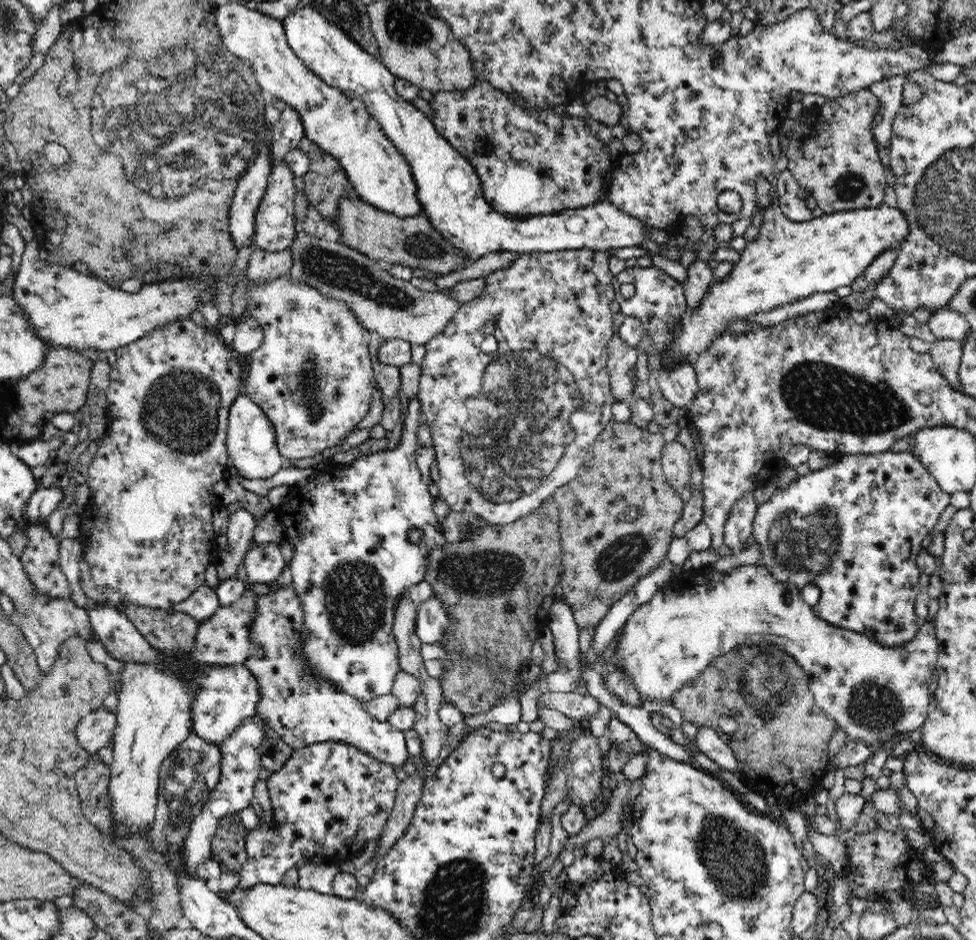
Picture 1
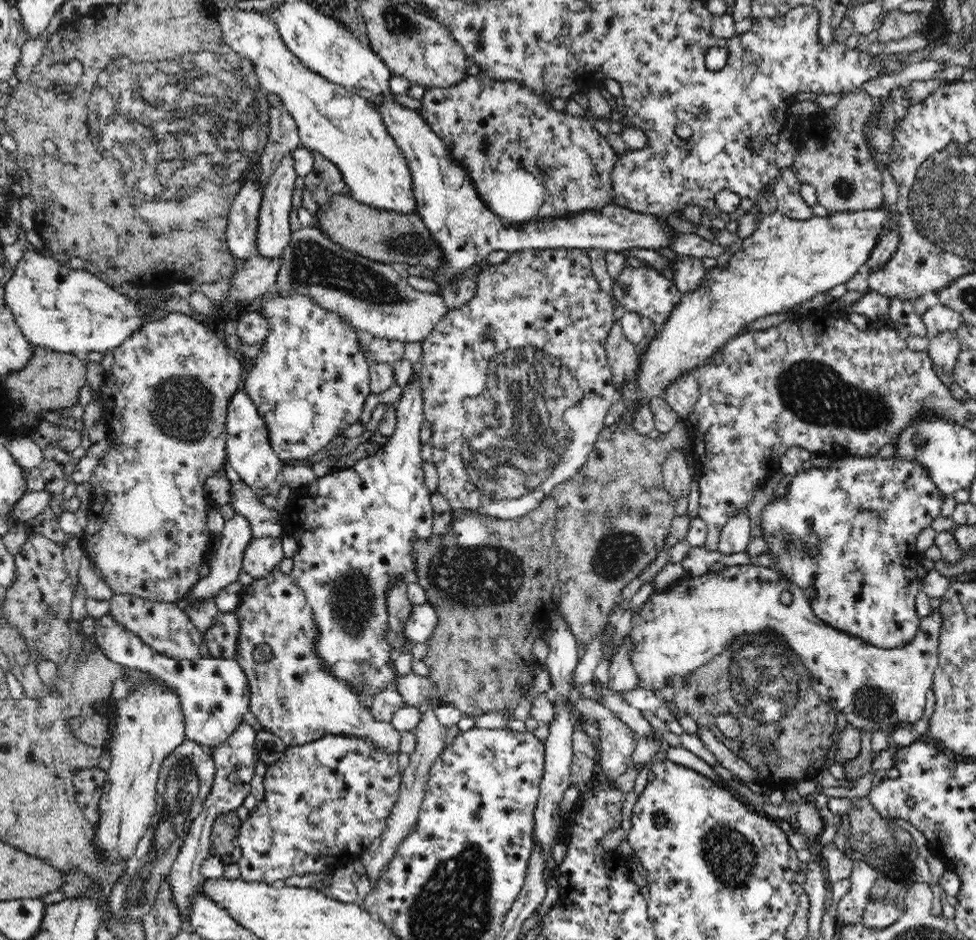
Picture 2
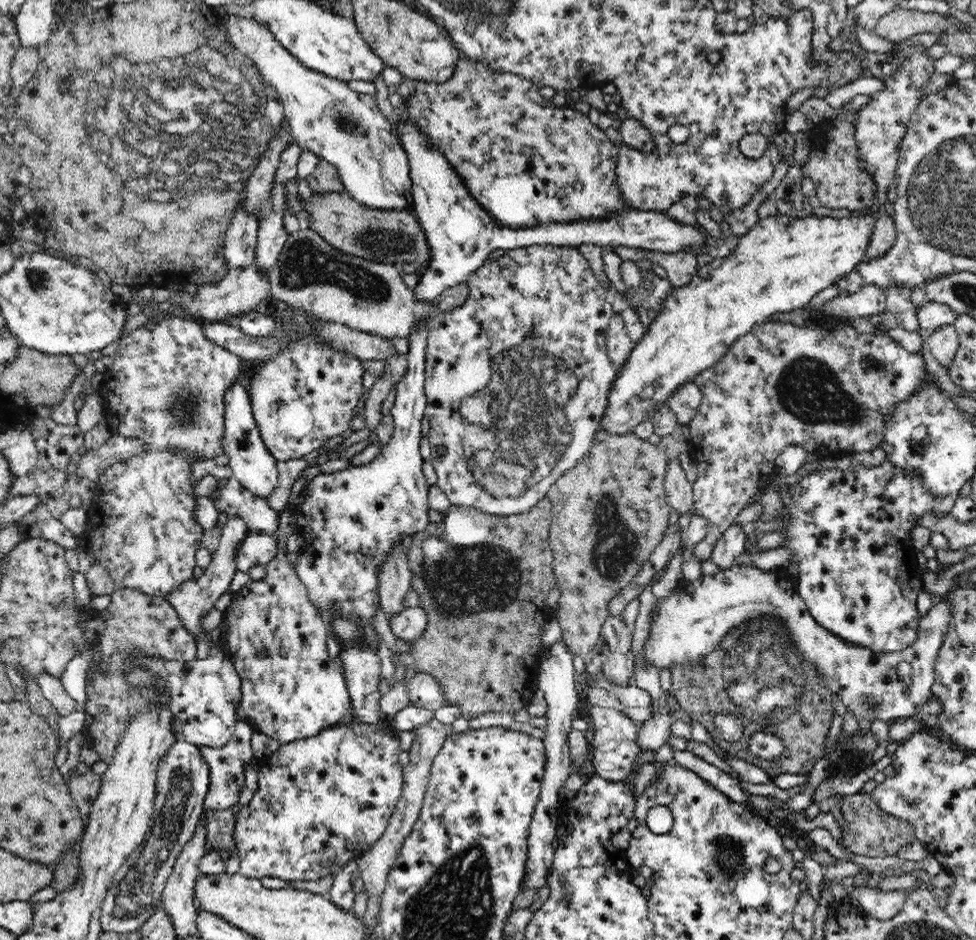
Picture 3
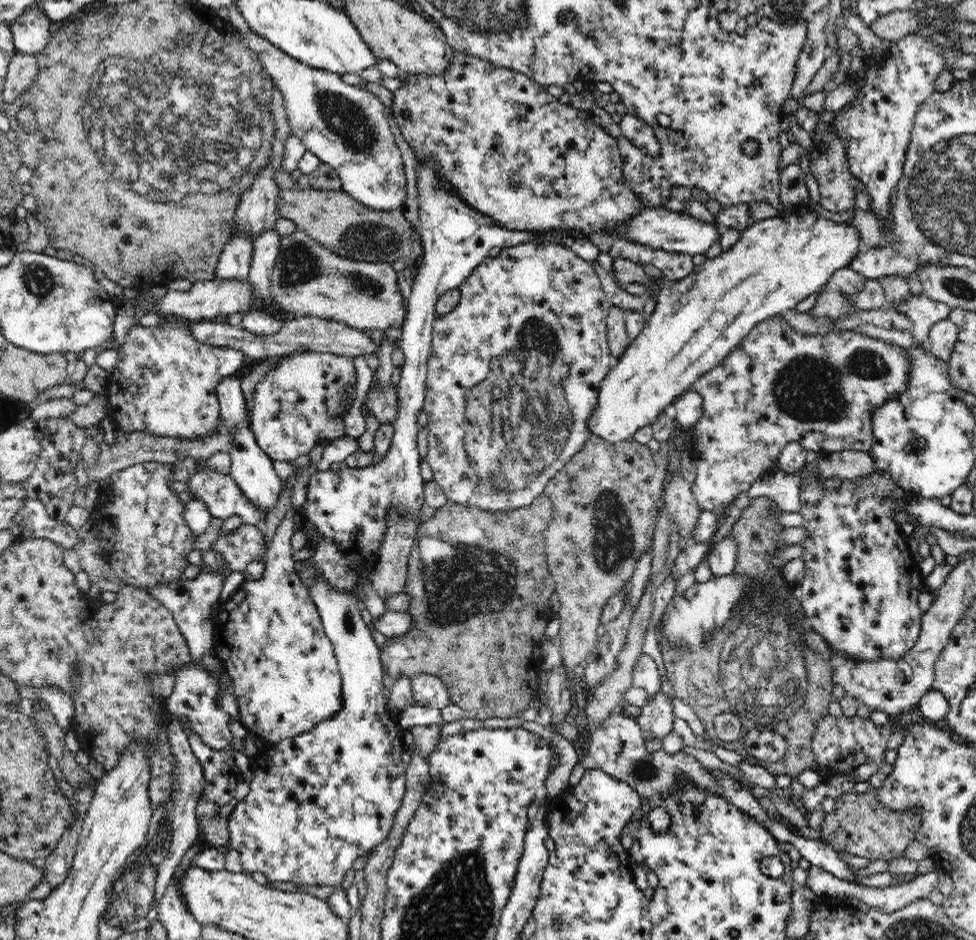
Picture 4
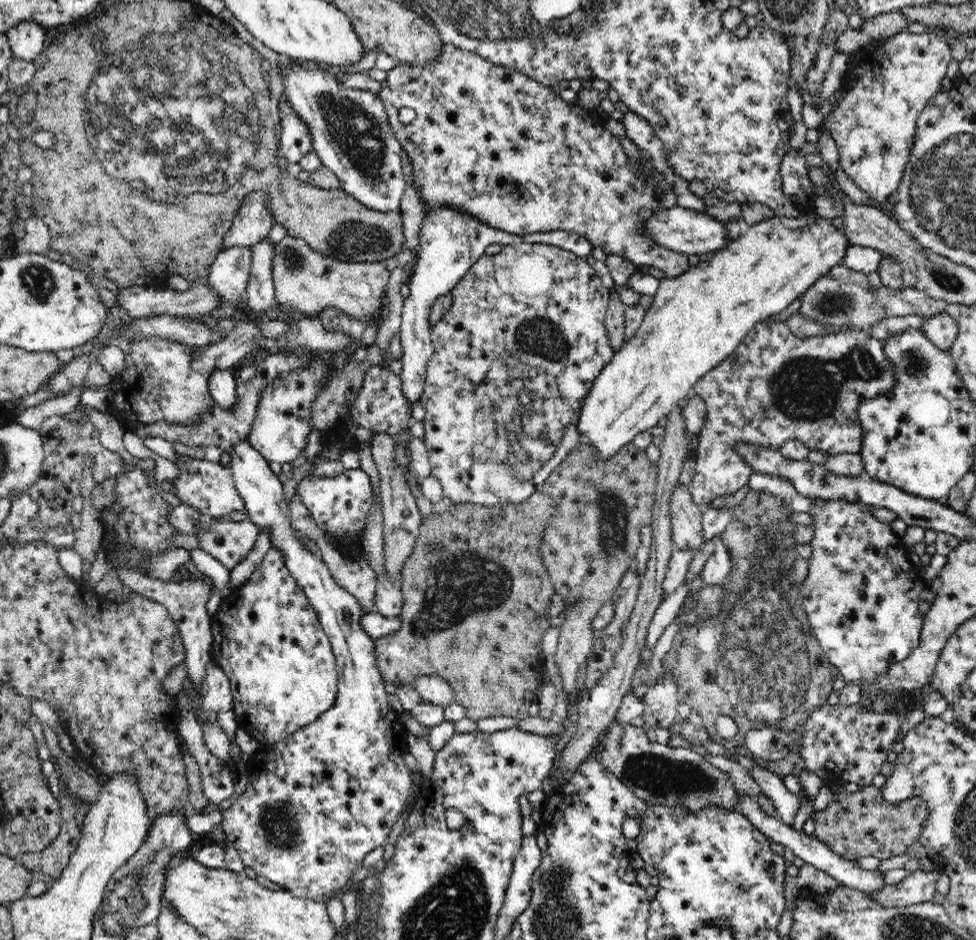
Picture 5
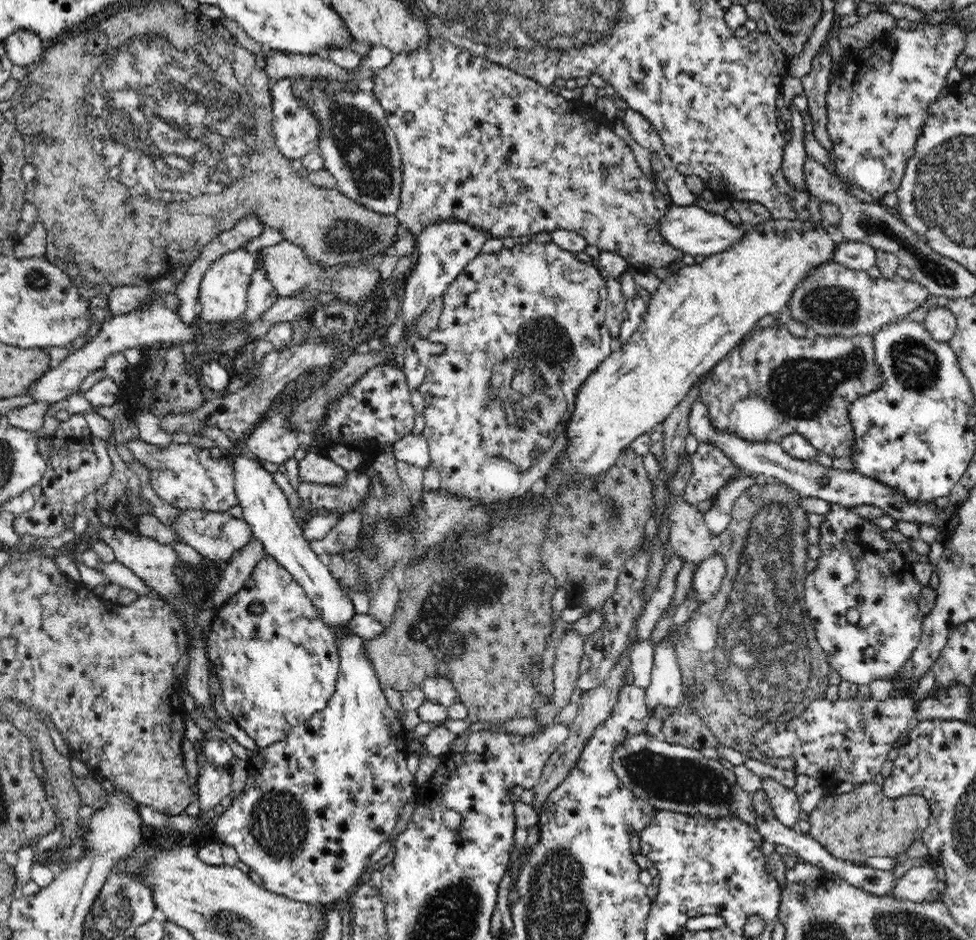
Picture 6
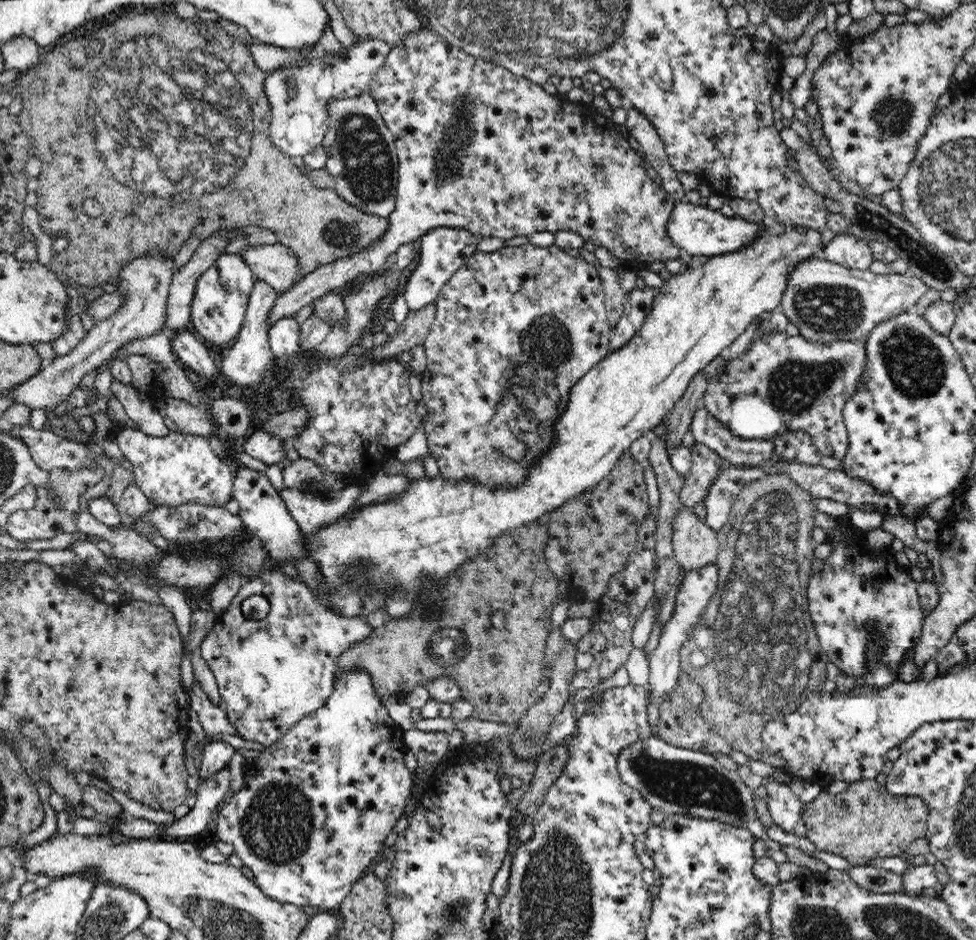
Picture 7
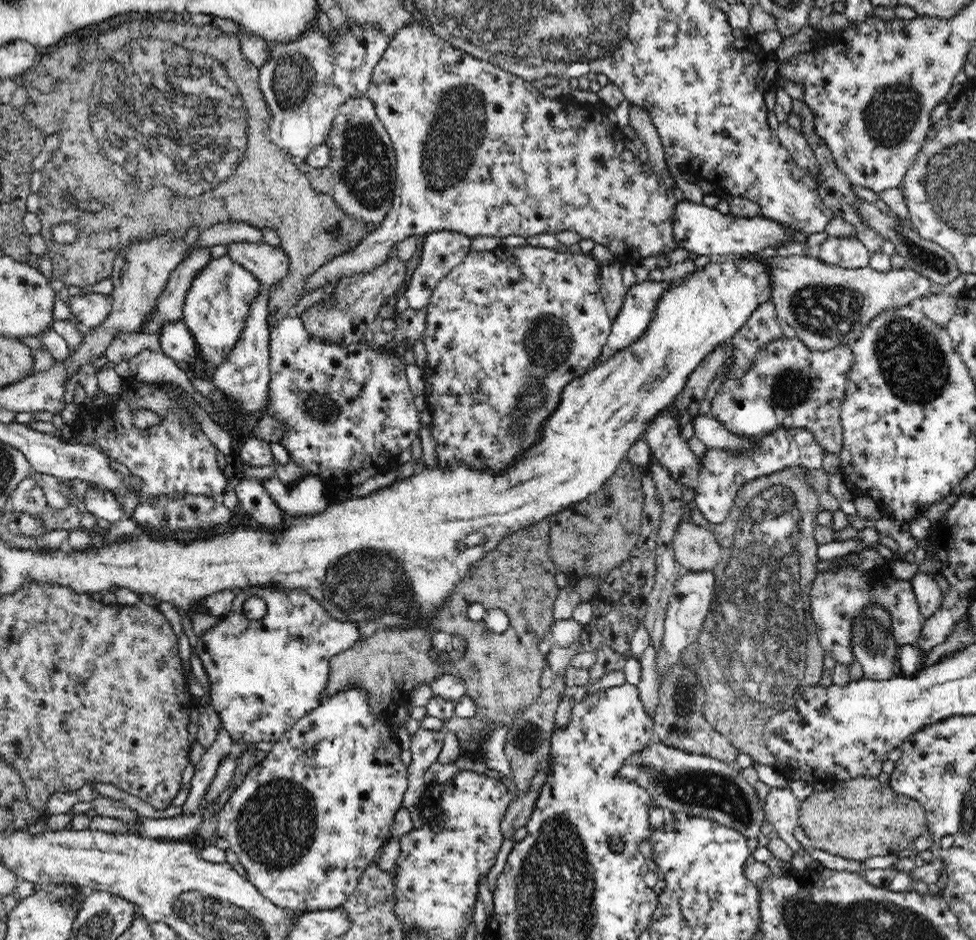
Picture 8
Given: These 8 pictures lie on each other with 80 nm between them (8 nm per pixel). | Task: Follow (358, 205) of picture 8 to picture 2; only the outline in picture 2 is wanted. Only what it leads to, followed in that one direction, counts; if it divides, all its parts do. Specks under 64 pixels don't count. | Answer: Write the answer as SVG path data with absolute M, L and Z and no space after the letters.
M222 10L218 14L224 42L240 56L252 61L262 92L274 93L282 99L284 111L290 114L298 127L300 146L315 151L330 160L343 176L344 182L351 190L350 195L358 202L368 206L393 211L394 213L410 214L416 212L413 193L413 182L406 158L401 153L393 137L388 133L381 114L367 95L326 80L320 74L305 67L300 59L284 44L275 19L268 18L264 12L254 10Z

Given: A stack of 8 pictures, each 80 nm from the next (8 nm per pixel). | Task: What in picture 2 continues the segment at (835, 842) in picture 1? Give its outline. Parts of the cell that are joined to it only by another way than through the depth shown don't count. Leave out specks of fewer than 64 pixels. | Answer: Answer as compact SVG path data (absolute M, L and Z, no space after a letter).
M834 841L832 845L828 845L827 847L821 846L821 849L820 854L822 855L822 858L826 860L826 864L828 864L828 884L826 887L826 896L824 896L822 909L823 913L826 913L827 909L830 907L830 902L833 897L832 884L834 884L834 882L838 882L838 880L850 878L853 861L849 858L849 856L837 849Z

